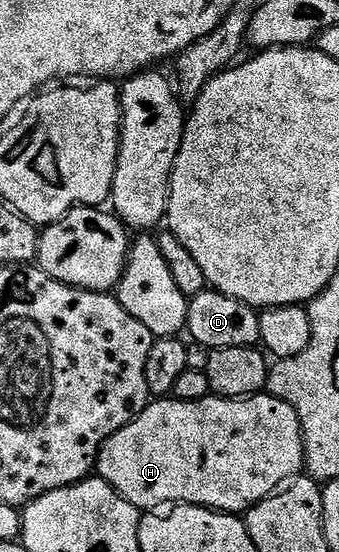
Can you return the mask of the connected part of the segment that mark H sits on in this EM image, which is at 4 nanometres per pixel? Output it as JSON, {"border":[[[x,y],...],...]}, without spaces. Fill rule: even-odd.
{"border":[[[263,391],[252,397],[215,397],[211,395],[199,401],[151,400],[140,416],[132,419],[132,423],[128,423],[120,431],[116,431],[116,435],[112,435],[102,444],[102,450],[98,452],[96,473],[103,481],[107,481],[120,496],[128,499],[128,503],[132,503],[140,511],[158,511],[161,510],[161,505],[170,507],[175,503],[181,503],[200,505],[203,509],[216,509],[219,513],[242,515],[258,501],[263,501],[270,494],[279,492],[283,486],[293,481],[303,472],[305,463],[304,439],[296,411],[288,403],[284,403],[284,399],[273,397],[269,391]]]}

